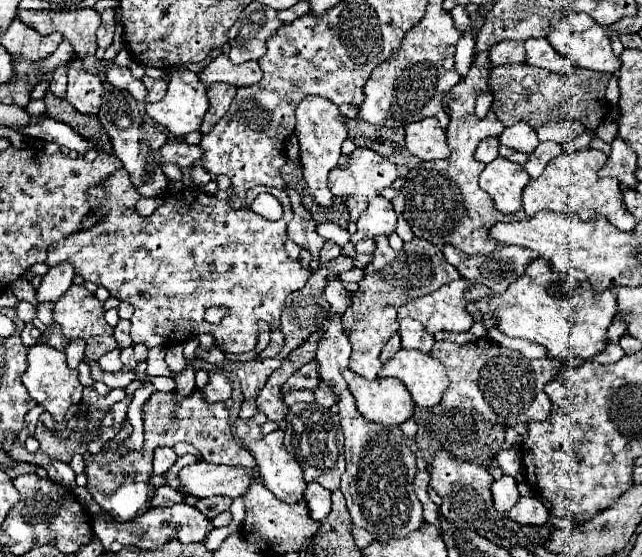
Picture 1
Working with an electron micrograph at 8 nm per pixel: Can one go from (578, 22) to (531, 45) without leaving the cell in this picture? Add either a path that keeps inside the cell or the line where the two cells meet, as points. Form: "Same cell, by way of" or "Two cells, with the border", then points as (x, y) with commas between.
Two cells, with the border (547, 38), (552, 48), (557, 53), (560, 53), (560, 56), (565, 56), (568, 60), (576, 62), (578, 68)

